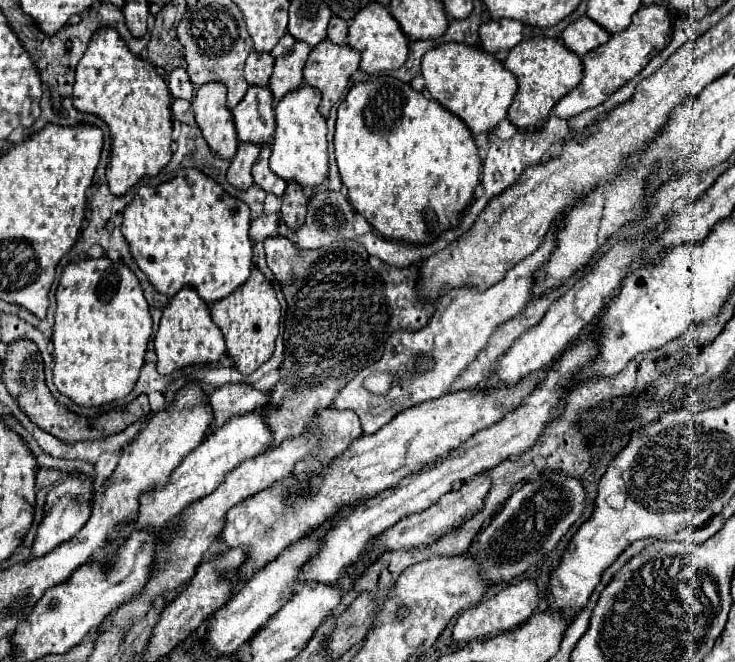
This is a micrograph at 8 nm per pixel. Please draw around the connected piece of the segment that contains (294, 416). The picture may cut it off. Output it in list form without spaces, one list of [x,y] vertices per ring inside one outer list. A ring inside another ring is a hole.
[[[285,237],[265,239],[267,267],[283,287],[287,299],[285,315],[285,359],[281,365],[281,379],[269,391],[271,403],[265,405],[269,429],[273,429],[273,447],[283,439],[299,437],[305,433],[307,423],[317,409],[331,407],[335,395],[365,367],[381,359],[387,339],[397,329],[421,329],[435,311],[435,303],[425,303],[415,295],[417,267],[393,267],[367,253],[361,243],[349,241],[343,247],[297,251]],[[291,273],[297,273],[293,279]]]

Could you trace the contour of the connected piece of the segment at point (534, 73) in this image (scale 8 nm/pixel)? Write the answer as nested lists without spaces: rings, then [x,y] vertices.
[[[531,37],[527,41],[521,41],[509,51],[503,65],[517,77],[519,83],[519,91],[509,107],[509,121],[519,129],[531,129],[545,121],[553,105],[575,85],[579,85],[583,77],[581,59],[573,55],[561,41],[547,37]]]

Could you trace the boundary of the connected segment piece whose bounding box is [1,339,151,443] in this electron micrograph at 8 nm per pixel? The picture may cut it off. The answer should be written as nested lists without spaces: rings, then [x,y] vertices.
[[[15,341],[13,345],[9,345],[7,349],[7,361],[3,363],[3,373],[1,379],[5,383],[5,387],[9,389],[11,397],[15,397],[15,401],[19,403],[19,409],[43,431],[51,433],[53,437],[61,439],[61,441],[85,441],[85,439],[101,439],[101,437],[109,437],[115,433],[125,431],[131,423],[139,421],[141,417],[149,415],[149,399],[147,395],[139,395],[135,401],[131,401],[125,411],[111,411],[109,415],[101,415],[97,417],[97,421],[93,419],[85,419],[79,417],[75,413],[65,411],[61,405],[57,405],[57,401],[53,399],[53,395],[49,393],[47,385],[45,385],[45,375],[43,375],[43,359],[39,355],[39,349],[33,341]]]

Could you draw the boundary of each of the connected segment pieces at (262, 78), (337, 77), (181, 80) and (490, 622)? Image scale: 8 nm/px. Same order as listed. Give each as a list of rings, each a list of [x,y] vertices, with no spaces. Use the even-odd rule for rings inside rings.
[[[249,53],[245,63],[245,79],[249,85],[267,85],[275,59],[269,53]]]
[[[331,41],[319,43],[311,49],[305,63],[305,83],[321,91],[319,113],[329,115],[329,109],[341,99],[351,75],[359,69],[359,53],[347,45],[333,45]]]
[[[183,67],[175,69],[175,71],[169,75],[167,85],[169,85],[169,91],[171,91],[171,95],[173,95],[175,99],[187,99],[187,101],[193,99],[193,83],[189,81],[189,77],[187,77],[187,73],[185,73]]]
[[[533,577],[519,581],[517,585],[509,585],[501,593],[497,593],[493,599],[487,599],[479,603],[477,607],[471,607],[469,611],[463,611],[453,627],[453,639],[455,641],[473,641],[473,639],[485,639],[495,633],[509,631],[521,623],[525,623],[539,607],[541,595],[537,589],[537,581]]]

